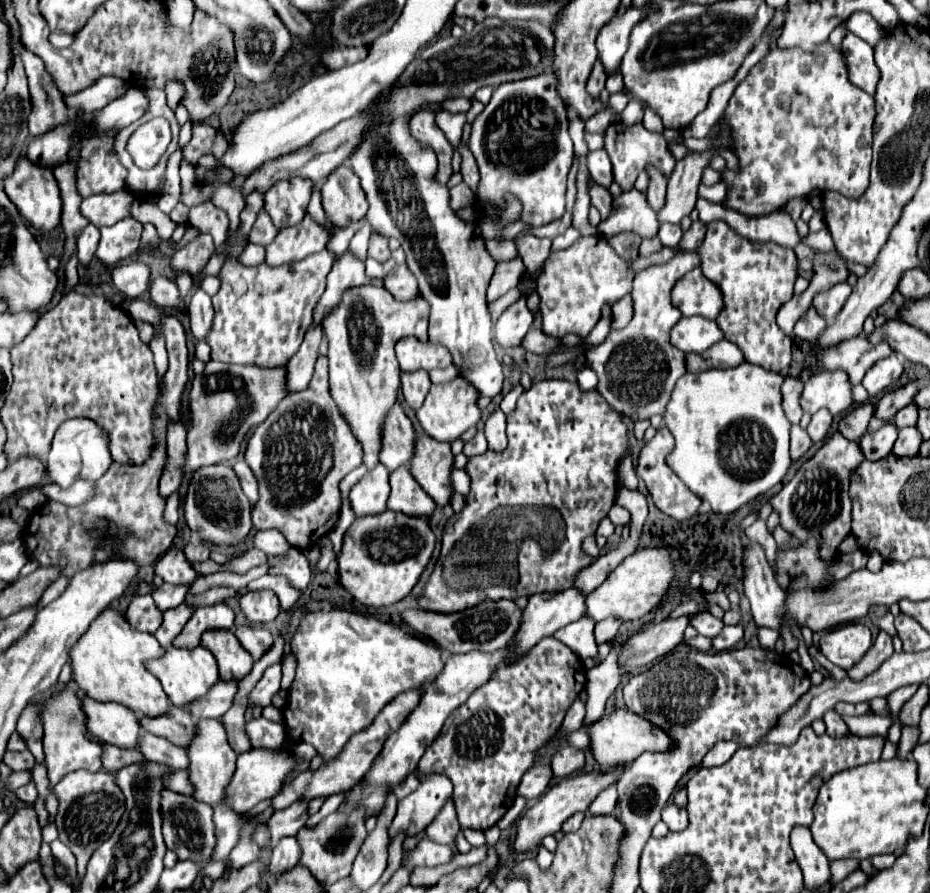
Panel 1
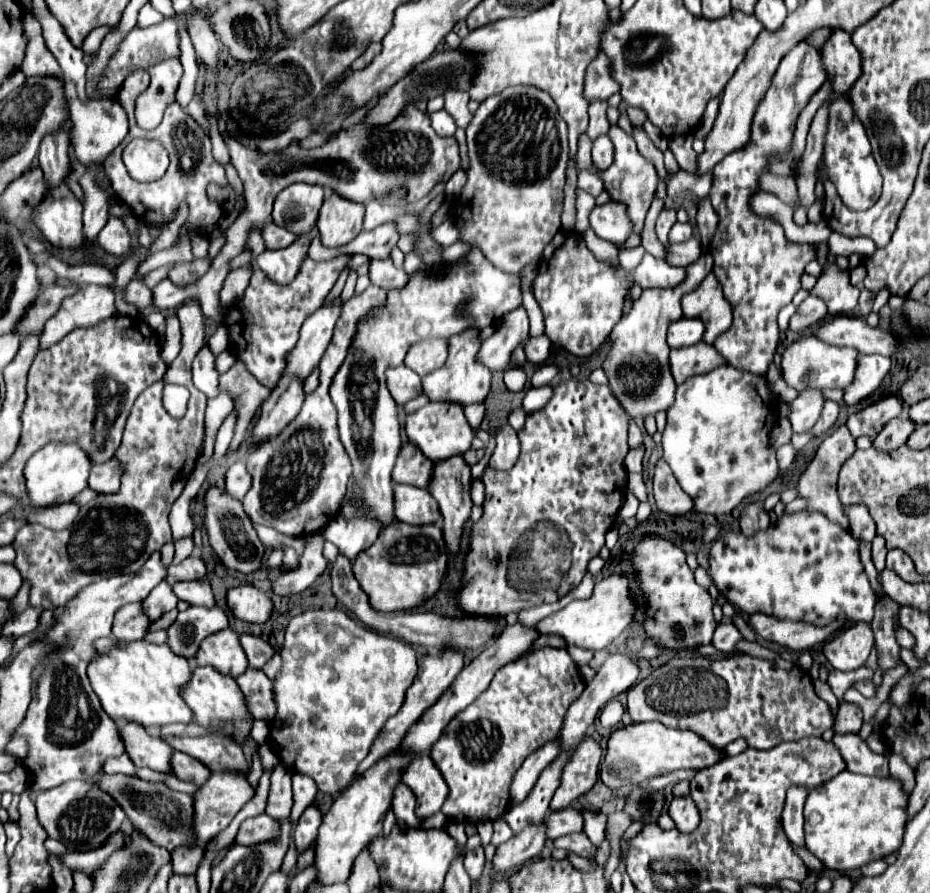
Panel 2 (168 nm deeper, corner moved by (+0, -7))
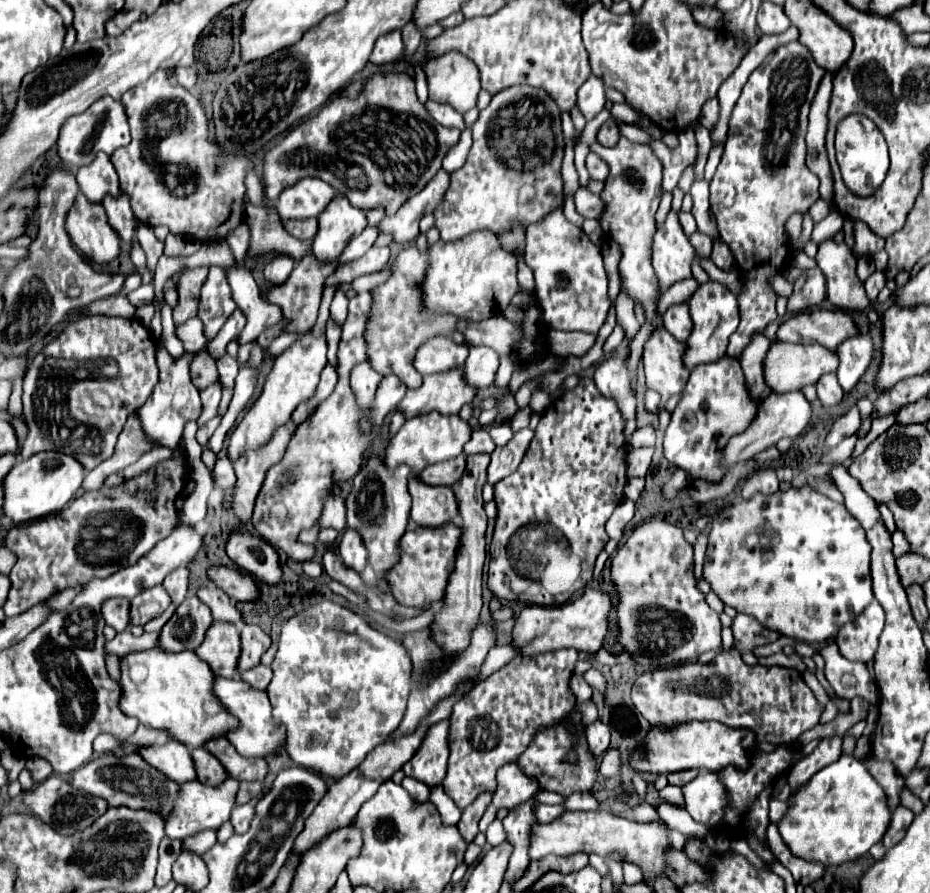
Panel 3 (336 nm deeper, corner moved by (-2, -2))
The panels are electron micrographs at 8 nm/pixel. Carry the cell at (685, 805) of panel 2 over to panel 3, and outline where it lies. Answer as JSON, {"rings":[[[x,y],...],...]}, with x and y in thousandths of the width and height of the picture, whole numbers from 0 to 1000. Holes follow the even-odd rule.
{"rings":[[[753,865],[744,876],[733,880],[733,889],[735,905],[748,920],[766,927],[776,916],[778,880],[770,867]]]}

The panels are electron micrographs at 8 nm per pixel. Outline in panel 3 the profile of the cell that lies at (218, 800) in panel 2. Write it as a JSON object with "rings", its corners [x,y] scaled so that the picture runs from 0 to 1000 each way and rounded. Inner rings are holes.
{"rings":[[[243,869],[243,876],[239,876],[239,880],[222,880],[213,873],[209,876],[200,876],[194,880],[194,894],[187,903],[187,909],[183,912],[183,916],[178,918],[178,934],[181,938],[191,938],[198,941],[200,936],[213,934],[217,929],[232,929],[239,925],[239,920],[243,920],[247,916],[247,909],[252,905],[252,896],[254,896],[254,887],[256,887],[256,873],[249,869]]]}

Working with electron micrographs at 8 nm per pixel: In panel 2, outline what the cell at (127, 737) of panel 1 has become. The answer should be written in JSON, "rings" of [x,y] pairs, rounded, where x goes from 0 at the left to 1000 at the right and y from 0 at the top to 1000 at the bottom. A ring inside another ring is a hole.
{"rings":[[[129,810],[129,821],[133,823],[135,843],[146,859],[159,859],[172,866],[185,866],[185,843],[187,839],[168,823],[161,823],[148,810]]]}

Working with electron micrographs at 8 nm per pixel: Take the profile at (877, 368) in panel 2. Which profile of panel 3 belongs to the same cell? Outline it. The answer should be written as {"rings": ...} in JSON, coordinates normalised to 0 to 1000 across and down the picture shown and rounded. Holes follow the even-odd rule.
{"rings":[[[923,376],[905,383],[899,392],[903,401],[903,412],[901,412],[901,428],[905,437],[912,441],[929,421],[933,414],[938,401],[940,401],[940,385],[933,376]]]}

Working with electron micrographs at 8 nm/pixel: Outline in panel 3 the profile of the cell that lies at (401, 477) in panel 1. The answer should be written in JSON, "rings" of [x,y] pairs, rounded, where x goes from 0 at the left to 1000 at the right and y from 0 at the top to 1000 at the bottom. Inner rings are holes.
{"rings":[[[441,535],[439,551],[443,555],[441,582],[447,589],[473,589],[490,582],[492,564],[484,546],[460,544],[447,535]]]}

